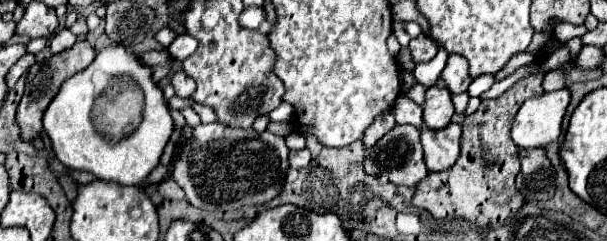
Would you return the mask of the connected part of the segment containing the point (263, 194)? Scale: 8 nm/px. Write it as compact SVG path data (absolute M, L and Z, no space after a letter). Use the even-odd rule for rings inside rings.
M223 123L199 125L187 141L179 143L175 155L177 157L171 171L173 179L185 191L187 201L193 207L199 207L205 211L235 211L235 209L263 205L275 199L275 195L279 195L285 183L285 175L289 171L289 147L285 145L285 139L269 131L257 133L253 127L233 129Z

